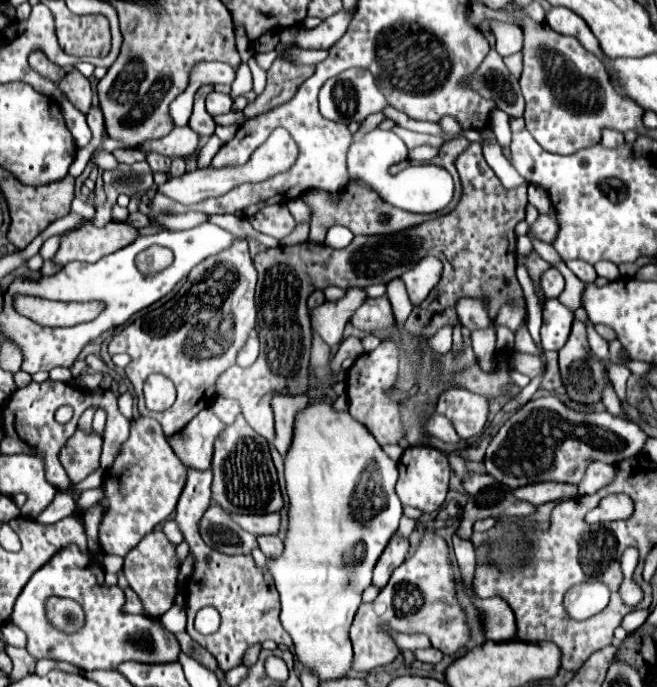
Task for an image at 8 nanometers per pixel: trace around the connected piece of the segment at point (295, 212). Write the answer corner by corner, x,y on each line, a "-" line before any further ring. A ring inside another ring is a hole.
300,197
288,201
286,205
288,205
292,217
296,219
296,223
310,223
310,219
312,219
312,209
310,209

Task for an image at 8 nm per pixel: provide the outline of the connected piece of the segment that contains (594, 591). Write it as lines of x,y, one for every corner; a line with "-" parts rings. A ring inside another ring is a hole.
586,581
574,585
566,597
564,607
574,619
588,619
590,615
600,613
610,601
610,589
602,581

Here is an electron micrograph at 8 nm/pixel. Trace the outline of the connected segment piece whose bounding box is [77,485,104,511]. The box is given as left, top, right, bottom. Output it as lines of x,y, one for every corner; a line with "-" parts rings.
104,485
96,487
94,489
85,490
80,495
77,506
80,510
86,511
88,507
92,504
97,503
104,497

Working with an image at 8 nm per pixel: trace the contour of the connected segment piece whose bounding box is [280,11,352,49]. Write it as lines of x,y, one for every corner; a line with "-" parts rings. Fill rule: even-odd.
336,13
322,21
316,29
282,29
280,41
282,43
296,43
302,49
330,49
348,29
352,15
350,13

